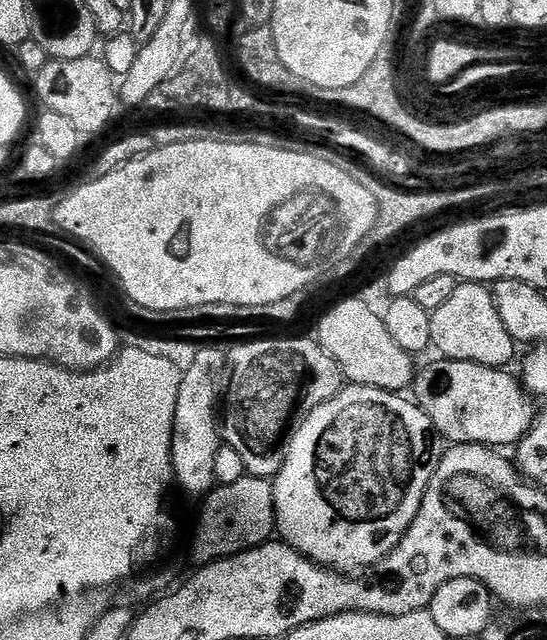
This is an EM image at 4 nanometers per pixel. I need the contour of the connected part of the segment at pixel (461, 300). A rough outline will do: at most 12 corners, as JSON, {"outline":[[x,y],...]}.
{"outline":[[458,285],[432,315],[438,355],[494,368],[515,343],[488,285]]}

